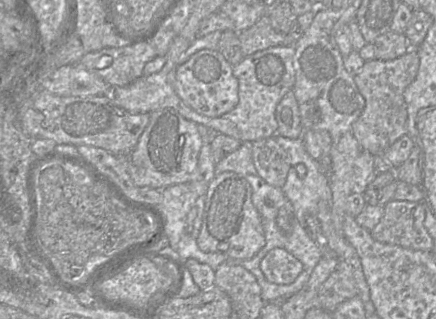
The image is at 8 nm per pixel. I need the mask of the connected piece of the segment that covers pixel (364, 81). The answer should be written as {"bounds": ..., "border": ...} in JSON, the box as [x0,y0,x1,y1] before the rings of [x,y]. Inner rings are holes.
{"bounds":[352,48,419,156],"border":[[[410,48],[404,55],[392,60],[366,60],[354,76],[355,83],[365,99],[364,110],[352,124],[352,133],[362,150],[374,156],[382,155],[396,140],[408,134],[408,112],[404,91],[415,79],[419,64],[417,48]]]}

